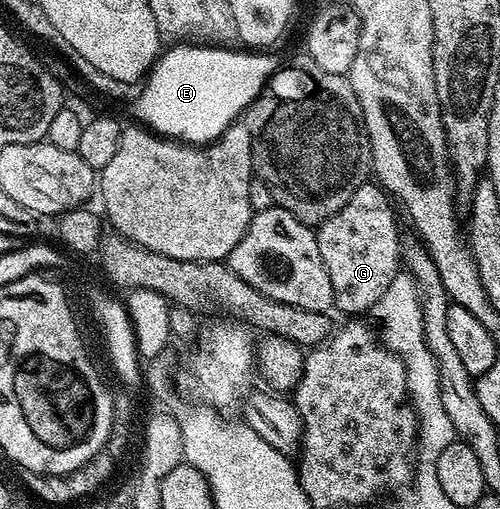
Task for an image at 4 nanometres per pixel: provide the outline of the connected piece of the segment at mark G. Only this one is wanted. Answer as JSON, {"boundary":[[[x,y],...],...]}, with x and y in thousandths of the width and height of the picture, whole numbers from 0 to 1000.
{"boundary":[[[738,360],[716,367],[700,383],[700,399],[630,452],[652,540],[660,540],[666,601],[688,619],[734,617],[764,587],[772,564],[804,528],[804,464],[792,446],[786,397],[758,361]]]}

